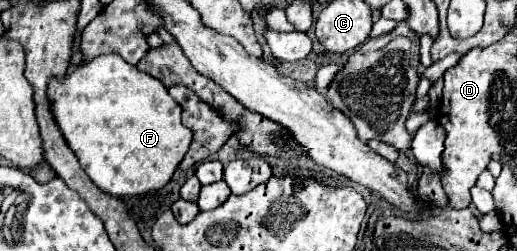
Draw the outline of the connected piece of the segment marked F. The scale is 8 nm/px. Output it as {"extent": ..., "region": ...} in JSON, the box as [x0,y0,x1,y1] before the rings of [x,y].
{"extent":[46,54,192,196],"region":[[[118,54],[98,56],[78,66],[62,80],[50,78],[46,98],[56,126],[70,150],[76,154],[80,166],[86,170],[90,180],[110,196],[136,196],[162,188],[172,178],[192,142],[192,132],[180,122],[180,104],[168,94],[166,86],[140,72],[136,66],[130,66]]]}

